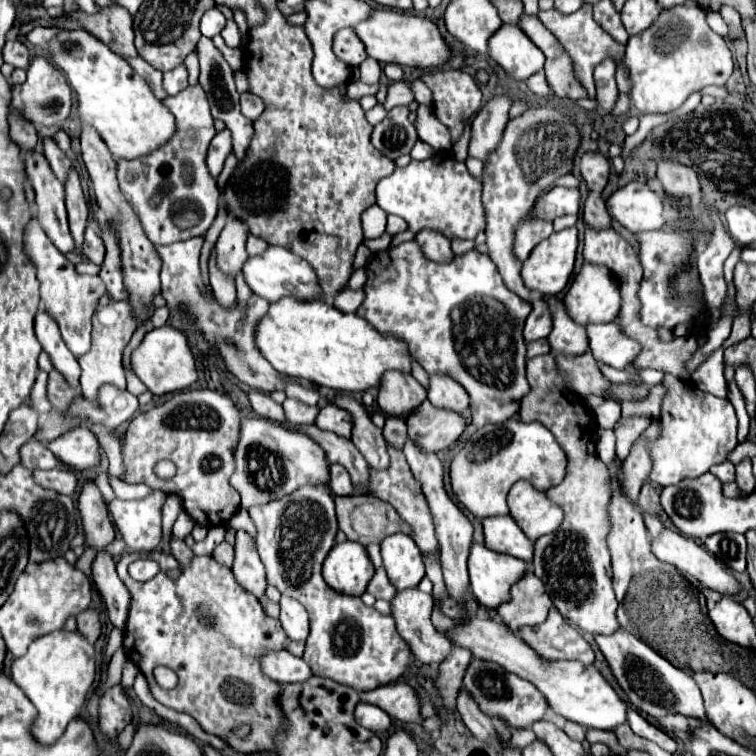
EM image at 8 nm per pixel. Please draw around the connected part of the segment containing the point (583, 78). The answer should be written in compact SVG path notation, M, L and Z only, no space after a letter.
M584 4L576 12L572 14L562 14L558 10L546 10L546 12L540 12L538 14L540 22L558 38L558 42L566 48L566 52L570 54L570 58L574 60L574 66L576 66L576 76L578 80L586 86L590 98L594 98L594 78L592 78L592 72L594 68L604 62L606 58L612 58L616 62L616 80L618 80L618 90L624 92L624 94L630 94L630 88L632 88L632 82L630 82L630 76L628 76L628 70L622 66L622 60L624 60L624 48L622 44L618 44L608 32L604 32L593 18L593 8L590 4Z

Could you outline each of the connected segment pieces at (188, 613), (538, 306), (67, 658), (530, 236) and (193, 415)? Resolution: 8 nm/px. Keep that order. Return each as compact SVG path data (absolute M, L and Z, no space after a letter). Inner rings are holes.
M126 552L122 554L118 562L118 576L126 584L130 592L130 606L128 606L128 618L126 618L126 630L124 630L124 652L130 662L134 662L140 672L148 678L152 696L178 712L190 714L204 732L214 734L222 738L230 748L234 748L240 754L254 754L254 752L274 752L274 736L282 728L282 710L278 706L278 692L282 690L278 682L268 678L262 672L262 656L270 650L282 650L286 646L286 632L278 618L268 616L258 598L254 598L248 590L244 590L230 568L218 564L212 556L194 556L186 568L182 568L182 574L172 580L166 576L166 570L178 568L178 560L172 554L164 552ZM138 558L152 558L160 564L160 574L156 574L148 582L136 582L128 574L128 566ZM156 666L168 666L178 676L178 686L172 690L164 690L154 680L154 668ZM236 724L250 724L252 732L248 740L240 740L232 734L232 728Z
M534 298L532 300L532 312L530 312L526 326L524 326L524 338L526 338L526 342L546 338L550 334L550 330L552 330L550 306L544 298Z
M54 630L34 640L34 644L28 646L28 652L14 660L12 678L38 710L32 734L40 742L54 744L66 730L68 722L80 714L96 674L94 656L94 646L78 630Z
M526 222L522 226L516 228L516 234L514 234L514 256L524 262L528 258L528 254L532 252L532 248L546 240L550 234L552 234L552 224L550 222Z
M190 390L190 392L180 392L174 394L166 404L156 406L144 414L138 414L138 418L134 418L126 430L126 444L122 448L122 456L124 456L124 464L126 464L126 482L144 482L150 488L162 490L166 494L178 494L182 500L186 500L184 508L186 512L190 512L190 516L200 522L200 512L208 518L212 518L214 526L224 526L234 512L240 506L240 494L230 486L230 476L234 474L234 450L240 438L240 412L236 410L234 402L224 396L218 394L214 390ZM162 458L172 460L178 466L178 472L172 480L160 480L154 474L154 464Z

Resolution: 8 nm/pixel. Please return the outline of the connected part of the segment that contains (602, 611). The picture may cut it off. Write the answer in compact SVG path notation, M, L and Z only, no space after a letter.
M542 354L536 358L530 358L526 362L526 378L530 382L530 392L522 398L520 404L520 420L522 422L534 422L538 420L544 424L554 436L560 448L566 452L568 466L566 466L566 478L558 484L552 486L546 496L552 500L556 506L564 510L564 520L560 528L548 536L542 536L534 542L534 574L544 582L544 588L548 596L552 598L552 604L558 608L558 612L572 624L578 626L584 632L590 634L612 634L620 628L616 620L616 598L612 590L612 568L610 568L610 552L606 548L606 504L610 496L610 484L608 484L608 472L602 460L596 454L596 440L598 432L592 428L598 428L592 410L586 406L586 402L576 396L568 382L562 378L556 360L552 354Z

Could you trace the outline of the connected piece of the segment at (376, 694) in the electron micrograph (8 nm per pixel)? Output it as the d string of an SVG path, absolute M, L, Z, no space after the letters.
M404 680L380 686L370 692L360 692L360 700L382 708L392 718L398 718L402 722L424 722L424 716L420 714L420 696Z

